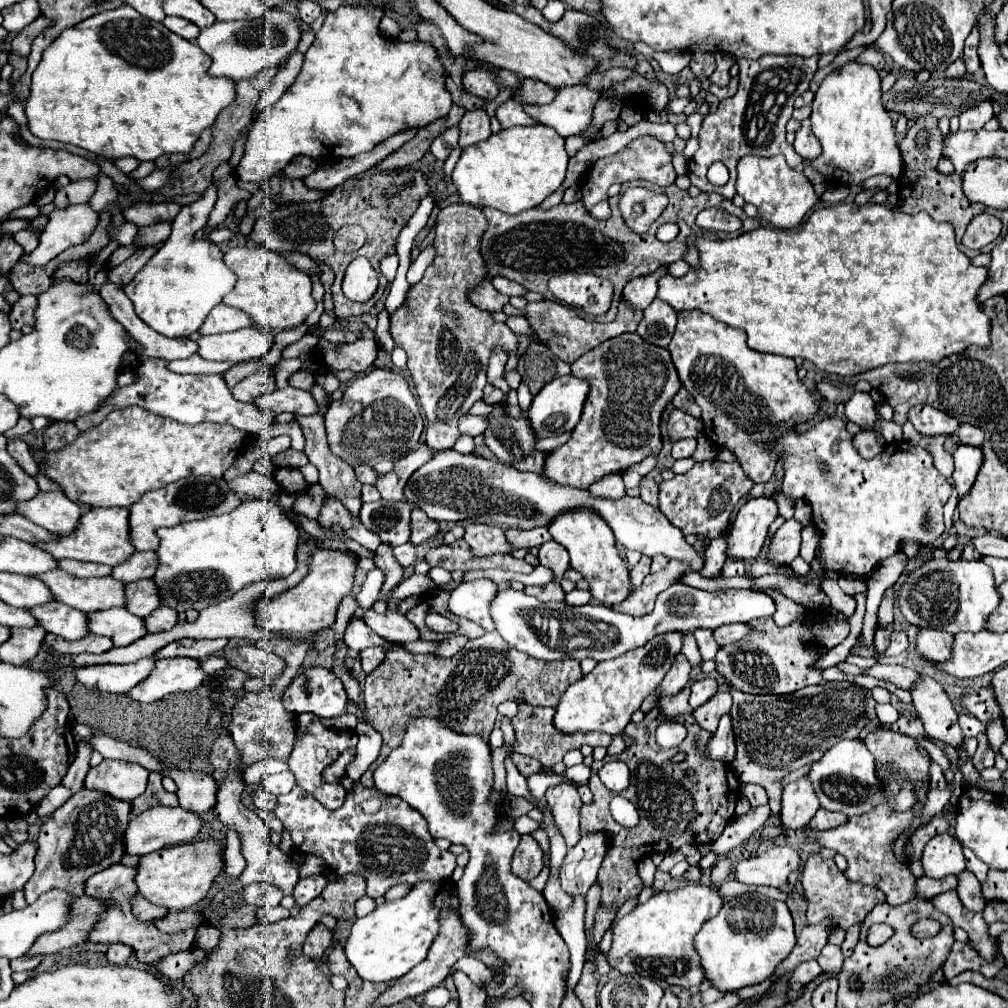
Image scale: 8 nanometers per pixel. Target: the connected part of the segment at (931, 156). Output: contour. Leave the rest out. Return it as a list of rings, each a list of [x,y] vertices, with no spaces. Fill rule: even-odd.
[[[922,116],[922,118],[914,120],[914,124],[908,128],[906,136],[904,136],[902,142],[900,142],[900,152],[902,152],[902,160],[904,160],[904,172],[902,172],[902,176],[898,178],[898,206],[896,206],[896,210],[898,210],[898,212],[906,212],[906,214],[916,214],[916,212],[924,210],[924,212],[928,212],[928,214],[930,214],[934,220],[938,220],[938,222],[942,222],[942,220],[950,222],[950,224],[954,226],[954,230],[956,230],[958,248],[960,248],[966,256],[974,258],[976,254],[980,254],[980,250],[968,250],[968,248],[962,246],[962,236],[964,236],[964,232],[966,232],[966,226],[970,224],[970,220],[972,220],[976,214],[988,212],[988,214],[994,214],[994,216],[996,216],[996,210],[992,210],[992,208],[988,208],[988,206],[984,206],[984,204],[974,204],[974,202],[970,202],[970,200],[964,196],[964,192],[962,192],[962,176],[960,176],[960,174],[956,174],[956,172],[952,172],[952,174],[942,174],[942,172],[936,170],[938,160],[940,160],[940,156],[942,156],[942,148],[944,148],[944,138],[942,138],[942,132],[940,132],[940,128],[938,128],[938,118]],[[920,128],[928,128],[932,134],[936,134],[936,140],[934,140],[930,146],[926,146],[924,150],[918,150],[916,144],[914,144],[916,132],[918,132]]]

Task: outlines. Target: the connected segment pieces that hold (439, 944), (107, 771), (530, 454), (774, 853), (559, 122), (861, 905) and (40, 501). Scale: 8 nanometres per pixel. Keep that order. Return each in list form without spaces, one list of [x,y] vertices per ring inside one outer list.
[[[444,914],[444,918],[440,918],[442,928],[440,934],[436,938],[436,942],[430,946],[430,952],[427,953],[424,962],[420,962],[418,966],[414,966],[408,974],[404,974],[400,980],[396,980],[384,994],[380,1000],[376,1000],[376,1006],[390,1006],[396,1002],[402,1002],[404,998],[414,998],[420,996],[424,992],[428,992],[430,988],[438,986],[448,974],[452,964],[456,964],[456,960],[460,960],[462,952],[464,952],[464,928],[460,926],[460,916],[456,914]]]
[[[102,760],[100,766],[90,768],[86,788],[104,790],[114,798],[132,802],[146,790],[148,770],[124,760]]]
[[[498,402],[498,404],[492,404],[492,412],[488,416],[488,428],[484,430],[484,442],[488,448],[494,450],[494,454],[498,456],[498,460],[506,462],[506,464],[512,464],[516,470],[524,472],[536,472],[536,474],[544,474],[544,462],[546,462],[546,456],[548,452],[544,450],[538,450],[536,448],[536,432],[532,430],[532,424],[528,420],[528,412],[522,412],[522,416],[518,418],[512,418],[504,412],[504,402]]]
[[[774,846],[766,852],[756,854],[754,858],[742,860],[734,866],[736,880],[748,886],[774,886],[780,888],[786,884],[786,878],[792,872],[800,870],[800,856],[790,846]]]
[[[566,86],[558,90],[558,106],[524,106],[524,110],[568,138],[586,130],[596,98],[598,94],[586,86]]]
[[[810,854],[806,858],[800,872],[800,886],[804,890],[804,896],[808,898],[808,912],[806,912],[808,924],[818,924],[830,918],[832,928],[842,930],[850,930],[852,926],[860,924],[876,904],[882,904],[886,900],[882,890],[846,880],[844,872],[836,868],[834,860],[824,860],[818,854]]]
[[[38,492],[36,498],[16,506],[16,512],[60,536],[74,534],[84,514],[62,492]]]

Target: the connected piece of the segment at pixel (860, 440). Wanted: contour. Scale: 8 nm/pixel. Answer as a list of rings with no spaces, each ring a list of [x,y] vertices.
[[[858,432],[852,438],[858,454],[862,454],[862,458],[874,458],[884,450],[884,440],[876,438],[876,434],[868,434],[868,432]]]

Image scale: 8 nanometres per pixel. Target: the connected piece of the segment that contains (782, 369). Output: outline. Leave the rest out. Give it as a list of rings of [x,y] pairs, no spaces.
[[[702,310],[678,312],[678,326],[668,350],[682,386],[702,408],[708,440],[732,450],[754,484],[768,482],[778,458],[764,452],[762,446],[798,422],[806,422],[818,410],[816,398],[796,376],[794,360],[748,348],[744,330],[728,328]]]

